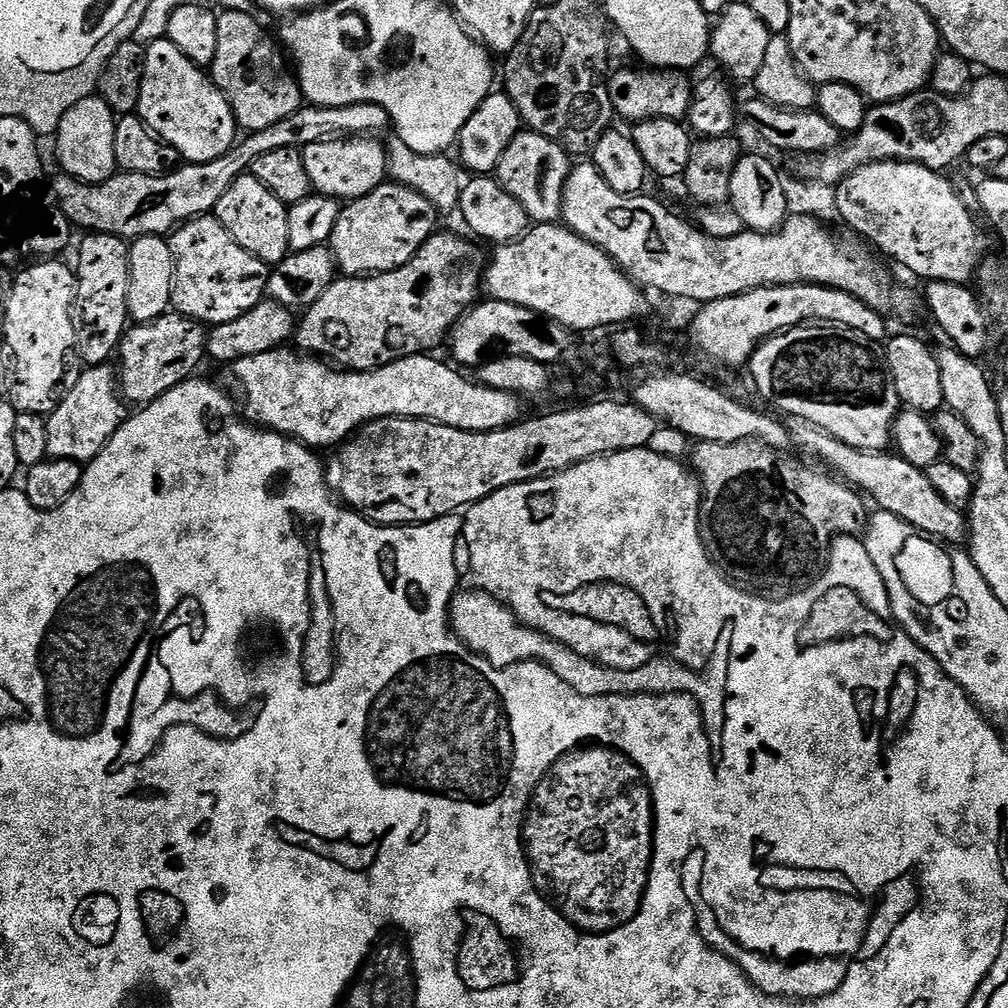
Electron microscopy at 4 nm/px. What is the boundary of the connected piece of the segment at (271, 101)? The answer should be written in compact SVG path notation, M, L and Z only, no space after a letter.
M236 8L230 9L229 12L221 11L216 21L218 22L218 54L214 54L210 75L216 87L228 100L228 105L236 115L237 125L245 133L257 132L266 130L266 126L274 126L274 122L282 122L284 118L290 118L290 114L294 114L302 107L302 93L299 79L294 75L277 37L273 33L271 36L250 13L239 12Z

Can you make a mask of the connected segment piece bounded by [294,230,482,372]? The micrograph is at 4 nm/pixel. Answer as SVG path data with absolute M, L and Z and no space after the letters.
M440 230L398 270L333 280L322 298L299 317L295 347L353 372L369 372L403 356L436 350L432 348L449 339L450 329L482 296L482 272L476 268L473 241L468 240Z

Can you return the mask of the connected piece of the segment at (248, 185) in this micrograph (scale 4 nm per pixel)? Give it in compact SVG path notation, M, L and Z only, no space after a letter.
M245 174L232 183L230 190L226 190L222 198L218 198L214 215L218 222L222 222L222 226L226 226L230 238L234 238L234 242L238 242L242 250L254 254L254 258L258 258L263 264L275 266L290 254L288 209L289 205L266 190L266 186L258 182L258 178Z

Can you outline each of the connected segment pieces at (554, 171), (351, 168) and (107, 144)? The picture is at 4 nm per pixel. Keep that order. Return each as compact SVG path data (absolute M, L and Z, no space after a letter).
M522 130L514 142L506 146L494 178L506 190L506 194L522 202L522 210L526 210L533 225L551 224L561 217L569 171L570 157L561 144L537 132Z
M337 138L306 146L300 152L313 193L331 196L333 200L351 202L370 194L388 176L388 154L376 138Z
M92 94L85 100L77 99L72 108L54 133L56 140L56 156L67 175L87 184L101 184L117 175L116 159L114 158L114 130L117 117L101 100L99 95Z

